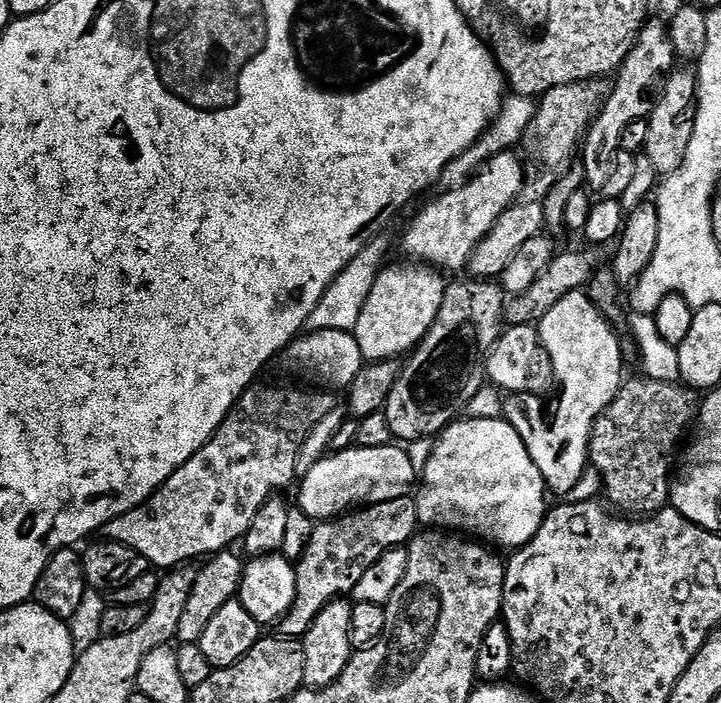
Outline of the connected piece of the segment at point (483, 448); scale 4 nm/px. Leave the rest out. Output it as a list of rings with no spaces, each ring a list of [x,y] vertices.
[[[460,418],[449,424],[432,444],[430,458],[423,461],[422,484],[423,480],[424,492],[414,496],[418,518],[421,525],[436,530],[459,530],[477,541],[519,550],[535,538],[546,515],[546,485],[542,474],[534,466],[534,458],[530,458],[520,435],[504,418]]]

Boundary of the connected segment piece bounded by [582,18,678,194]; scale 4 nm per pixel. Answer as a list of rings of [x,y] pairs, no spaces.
[[[655,18],[649,19],[640,29],[640,37],[636,39],[636,44],[625,58],[620,71],[615,73],[616,85],[610,88],[599,115],[592,121],[592,127],[584,138],[582,171],[587,187],[593,193],[603,193],[606,182],[610,182],[610,174],[616,165],[616,155],[622,150],[622,130],[626,130],[630,122],[647,120],[652,115],[654,106],[658,106],[662,98],[668,77],[672,75],[677,64],[678,57],[672,45],[669,25],[665,21],[663,24]]]

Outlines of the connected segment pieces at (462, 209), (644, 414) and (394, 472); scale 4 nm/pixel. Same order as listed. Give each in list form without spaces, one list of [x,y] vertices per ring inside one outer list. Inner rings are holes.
[[[512,150],[500,152],[493,160],[489,160],[472,179],[465,180],[463,184],[457,184],[454,188],[441,191],[441,196],[434,197],[413,218],[412,225],[404,232],[404,252],[408,255],[405,257],[416,262],[431,264],[440,270],[445,270],[444,268],[467,269],[468,260],[475,252],[477,245],[491,232],[491,228],[502,218],[503,212],[521,199],[526,168],[523,163],[520,165],[516,154]]]
[[[625,379],[614,402],[596,419],[588,458],[600,472],[609,505],[617,504],[612,506],[624,514],[655,514],[669,503],[674,461],[698,415],[698,396],[683,382],[639,379]]]
[[[387,444],[381,448],[357,448],[349,446],[345,452],[333,451],[325,455],[323,460],[319,460],[314,466],[314,470],[303,473],[300,484],[300,500],[298,507],[306,513],[314,522],[322,520],[334,520],[337,516],[343,516],[346,510],[355,509],[357,506],[367,506],[393,500],[399,496],[405,495],[409,491],[408,487],[412,483],[417,483],[418,468],[412,465],[413,457],[403,452],[402,449]]]

